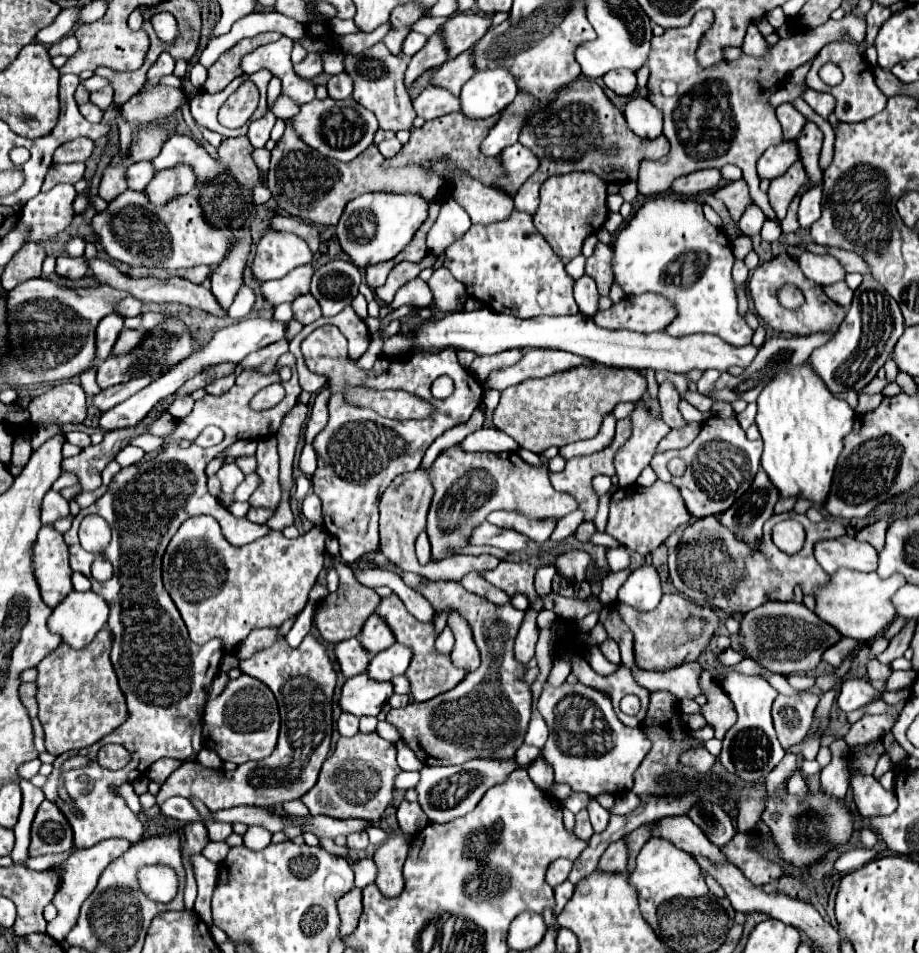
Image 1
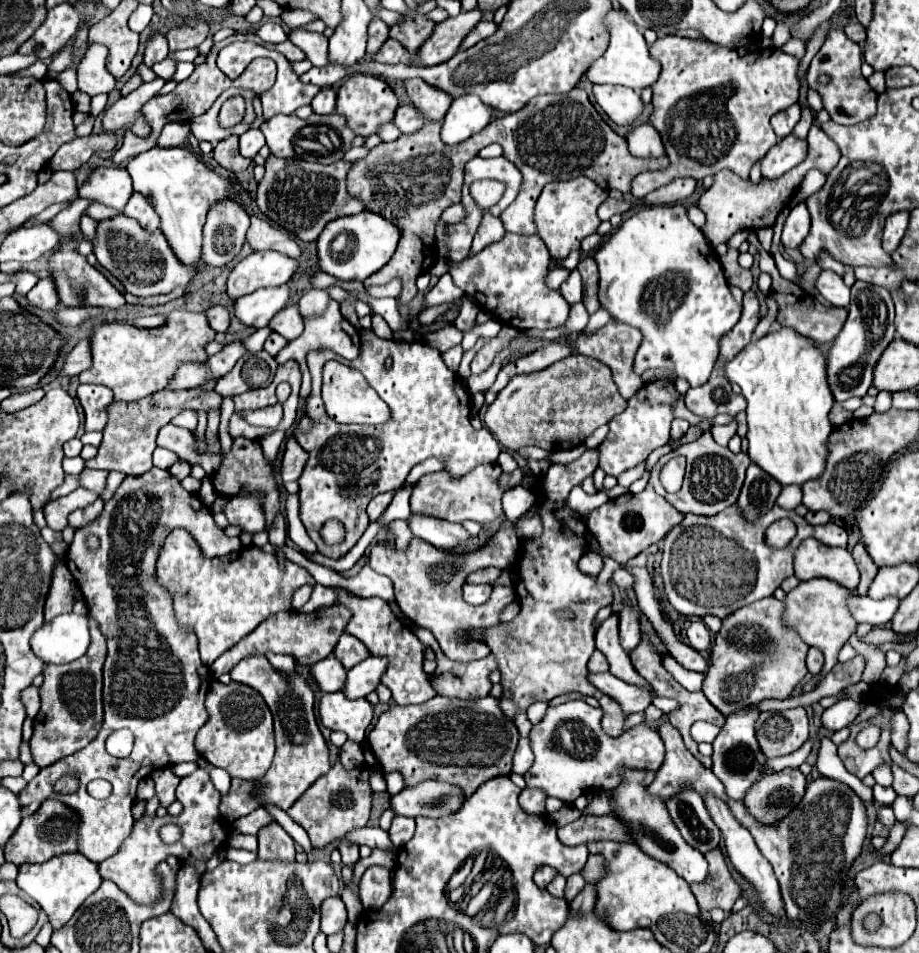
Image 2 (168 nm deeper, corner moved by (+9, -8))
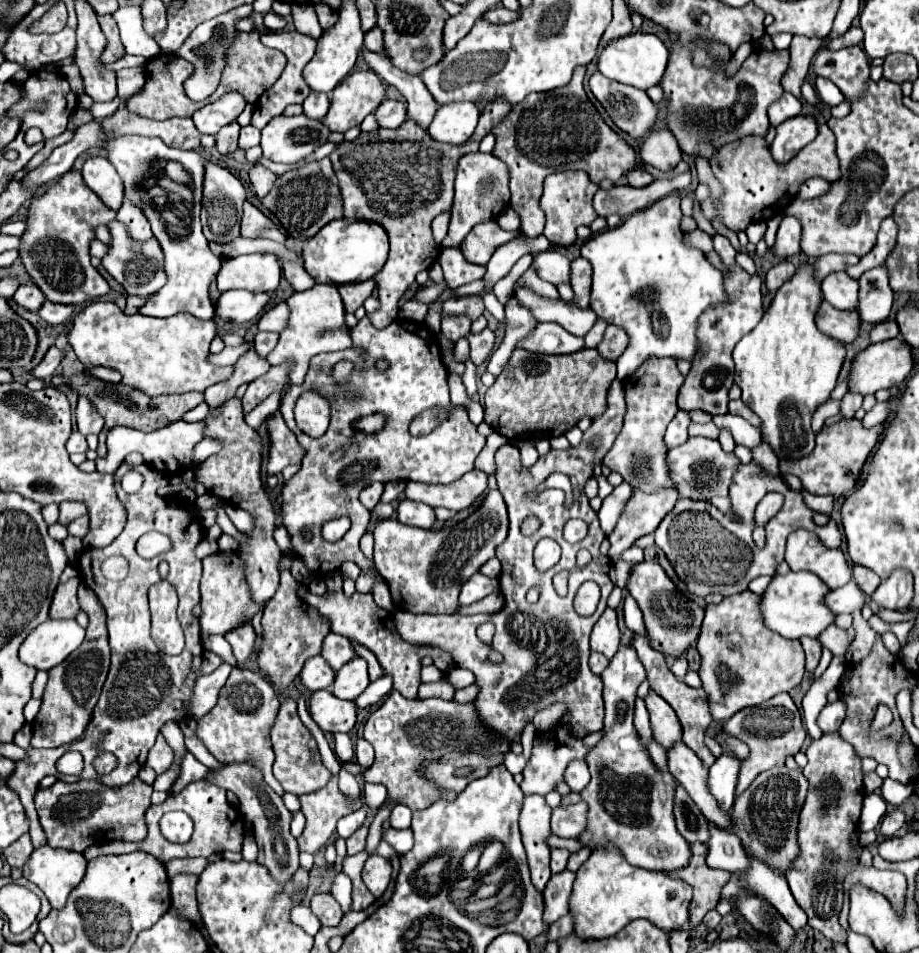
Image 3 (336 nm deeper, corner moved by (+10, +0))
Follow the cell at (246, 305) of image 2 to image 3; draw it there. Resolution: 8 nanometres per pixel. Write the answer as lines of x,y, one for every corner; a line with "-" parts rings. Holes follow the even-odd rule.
227,290
215,302
215,314
233,324
251,322
269,302
269,294
253,294
249,290

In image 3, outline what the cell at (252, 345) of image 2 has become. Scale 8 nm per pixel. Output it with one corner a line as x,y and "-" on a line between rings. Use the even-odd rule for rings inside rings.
245,342
243,346
237,346
237,348
231,348
231,346
225,346
219,354
209,354
209,362
215,364
215,366
227,366
227,364
235,364
237,358
241,354
245,354
249,350
249,342

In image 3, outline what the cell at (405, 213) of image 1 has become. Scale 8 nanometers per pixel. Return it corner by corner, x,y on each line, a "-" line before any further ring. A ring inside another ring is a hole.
341,218
323,226
313,238
303,244
303,268
315,280
315,284
355,284
373,278
385,264
389,252
387,232
365,220

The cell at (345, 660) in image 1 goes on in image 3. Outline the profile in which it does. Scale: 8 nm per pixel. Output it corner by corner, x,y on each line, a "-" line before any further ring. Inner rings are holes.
313,656
311,660
305,662
299,678
309,692
317,692
317,690
325,690
333,684
335,672
321,656

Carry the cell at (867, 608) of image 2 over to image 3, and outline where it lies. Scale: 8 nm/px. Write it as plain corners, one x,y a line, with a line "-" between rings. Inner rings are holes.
849,582
843,588
829,590
823,602
833,614
841,614
841,612
853,612
855,608
863,608
867,604
867,598
855,582

